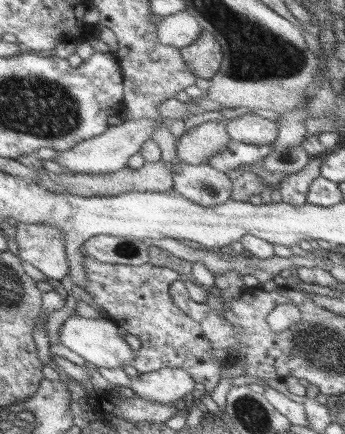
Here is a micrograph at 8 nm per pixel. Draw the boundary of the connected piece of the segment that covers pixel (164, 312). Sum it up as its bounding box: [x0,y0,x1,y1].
[83,256,223,393]

